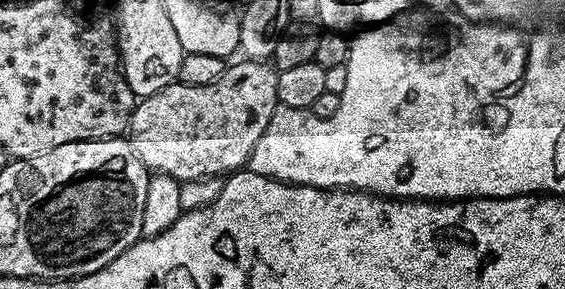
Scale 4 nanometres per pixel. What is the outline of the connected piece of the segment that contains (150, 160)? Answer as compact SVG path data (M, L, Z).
M240 59L240 64L224 67L223 73L205 86L174 83L157 94L144 96L136 103L131 116L129 139L141 162L152 173L167 172L174 180L184 182L207 177L222 177L244 167L257 140L273 118L279 103L279 72L261 60Z

